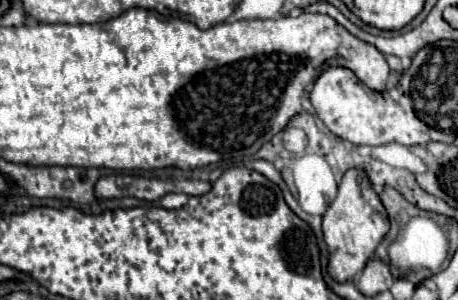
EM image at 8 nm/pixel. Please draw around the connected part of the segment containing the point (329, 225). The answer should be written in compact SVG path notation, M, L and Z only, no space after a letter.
M348 170L338 186L336 200L328 206L326 214L322 216L324 242L330 254L328 268L326 268L328 274L336 282L354 280L354 276L364 270L366 262L372 258L376 246L382 242L388 230L390 230L388 214L384 212L384 206L380 204L378 194L370 190L366 174L360 170Z

